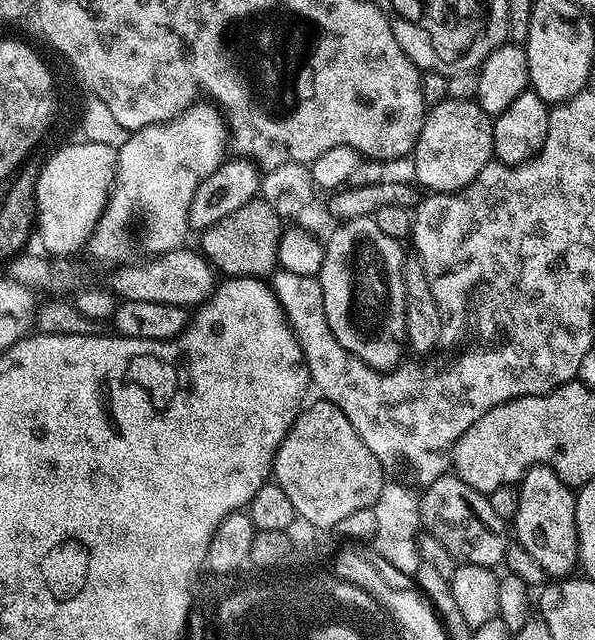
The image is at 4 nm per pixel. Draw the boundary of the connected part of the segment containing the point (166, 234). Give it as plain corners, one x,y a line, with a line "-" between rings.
206,100
195,101
170,122
160,122
133,131
126,143
117,147
114,189
88,243
88,250
96,257
118,264
123,260
141,260
166,253
186,242
188,208
192,204
192,196
202,181
212,176
212,172
216,172
216,168
220,168
228,158
228,122
223,111
209,101
202,101

